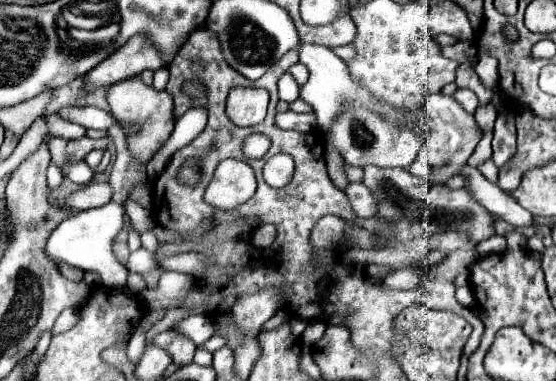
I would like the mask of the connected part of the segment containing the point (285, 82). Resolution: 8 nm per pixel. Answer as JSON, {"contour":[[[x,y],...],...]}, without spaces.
{"contour":[[[283,74],[279,80],[279,98],[285,102],[293,102],[299,96],[299,84],[291,74]]]}

